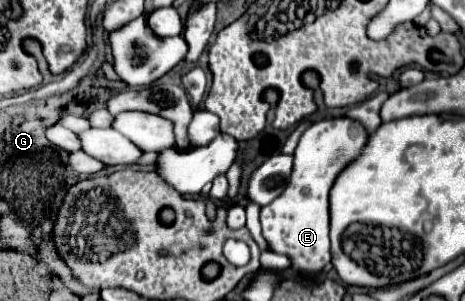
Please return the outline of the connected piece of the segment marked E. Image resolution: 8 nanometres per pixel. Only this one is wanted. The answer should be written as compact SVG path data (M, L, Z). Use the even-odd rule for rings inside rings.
M332 118L314 122L300 138L294 150L294 168L284 192L262 206L262 236L268 248L290 258L290 268L300 276L316 276L330 262L328 240L328 192L340 170L358 156L366 144L366 130L350 118Z

